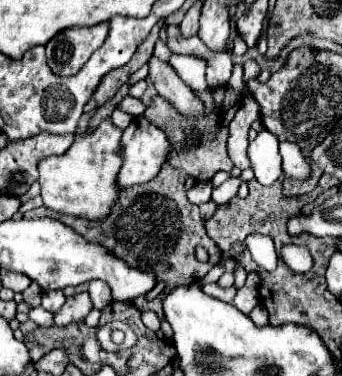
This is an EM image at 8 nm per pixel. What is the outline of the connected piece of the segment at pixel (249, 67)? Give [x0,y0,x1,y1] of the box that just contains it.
[243,60,260,96]

